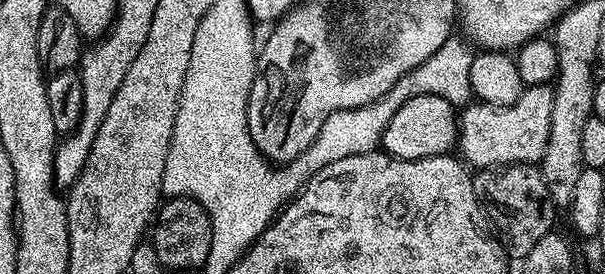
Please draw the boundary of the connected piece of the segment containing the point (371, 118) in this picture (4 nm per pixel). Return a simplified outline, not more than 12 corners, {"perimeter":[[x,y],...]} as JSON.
{"perimeter":[[451,35],[379,101],[324,119],[308,151],[266,177],[285,206],[312,175],[375,152],[416,95],[471,104],[475,50]]}

